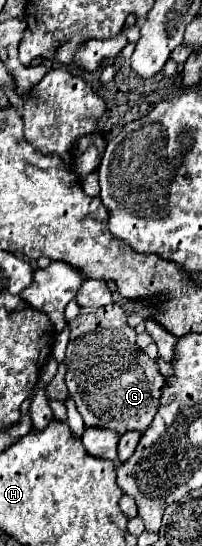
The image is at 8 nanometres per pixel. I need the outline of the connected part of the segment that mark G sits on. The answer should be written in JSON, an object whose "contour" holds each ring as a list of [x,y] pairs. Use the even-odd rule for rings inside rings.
{"contour":[[[108,304],[102,308],[80,308],[80,314],[70,320],[70,342],[66,348],[66,384],[70,396],[76,402],[78,412],[84,418],[84,428],[108,428],[116,430],[118,436],[138,430],[146,432],[146,426],[154,420],[158,412],[158,398],[162,396],[162,386],[166,386],[166,378],[160,374],[156,360],[146,358],[142,350],[136,346],[136,330],[128,326],[126,314],[118,304]]]}

